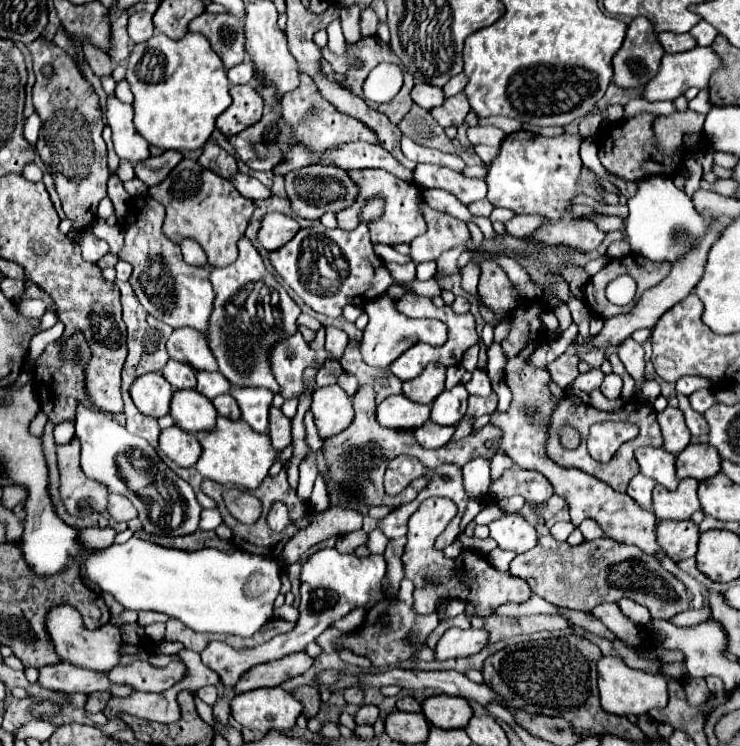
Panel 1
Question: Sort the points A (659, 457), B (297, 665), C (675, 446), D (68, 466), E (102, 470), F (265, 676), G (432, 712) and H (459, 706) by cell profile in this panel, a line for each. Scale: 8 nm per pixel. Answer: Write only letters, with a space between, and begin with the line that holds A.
A
B F
C
D
E
G H

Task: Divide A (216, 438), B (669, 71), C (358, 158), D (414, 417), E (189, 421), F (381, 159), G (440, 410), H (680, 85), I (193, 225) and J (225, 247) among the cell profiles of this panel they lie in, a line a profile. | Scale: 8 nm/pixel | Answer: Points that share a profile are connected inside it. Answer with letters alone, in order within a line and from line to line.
A
B H
C F
D
E
G
I J

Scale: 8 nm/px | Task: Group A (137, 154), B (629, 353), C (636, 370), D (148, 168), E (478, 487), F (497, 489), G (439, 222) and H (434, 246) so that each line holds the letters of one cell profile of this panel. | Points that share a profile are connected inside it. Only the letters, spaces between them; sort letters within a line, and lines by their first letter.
A
B C
D
E
F
G H

